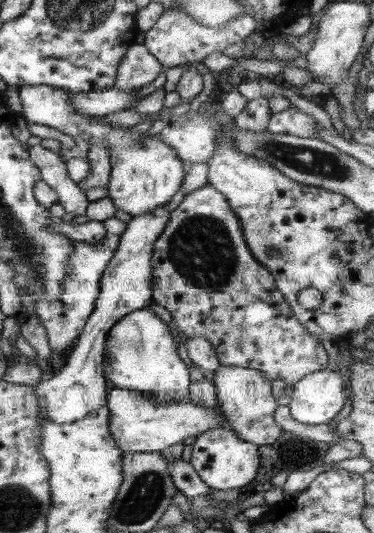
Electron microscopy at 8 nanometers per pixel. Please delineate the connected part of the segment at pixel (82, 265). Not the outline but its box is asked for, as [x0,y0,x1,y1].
[34,216,127,354]

